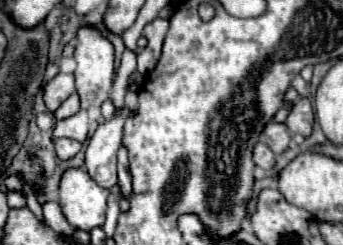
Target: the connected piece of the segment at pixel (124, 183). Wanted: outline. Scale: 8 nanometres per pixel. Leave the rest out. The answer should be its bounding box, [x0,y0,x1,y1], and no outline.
[118,147,132,199]

